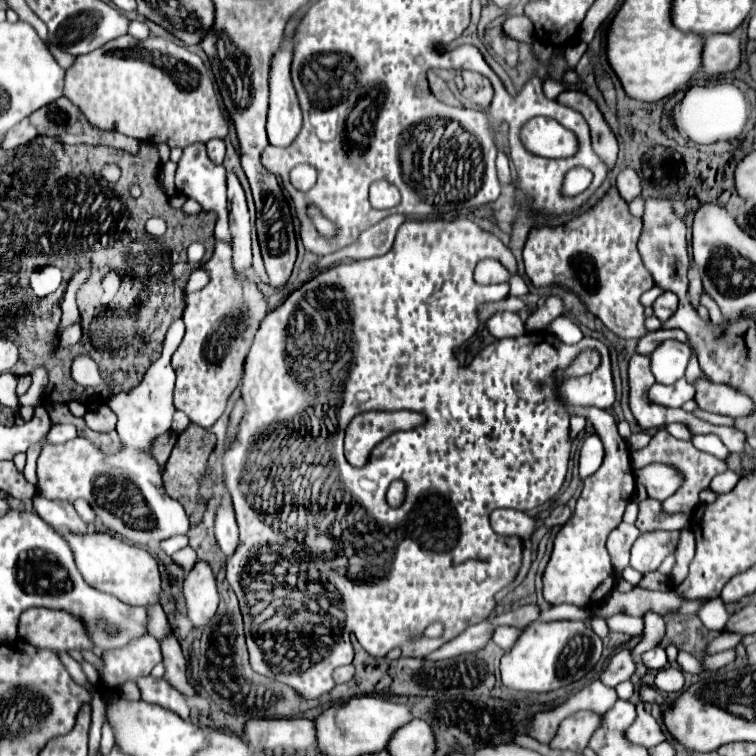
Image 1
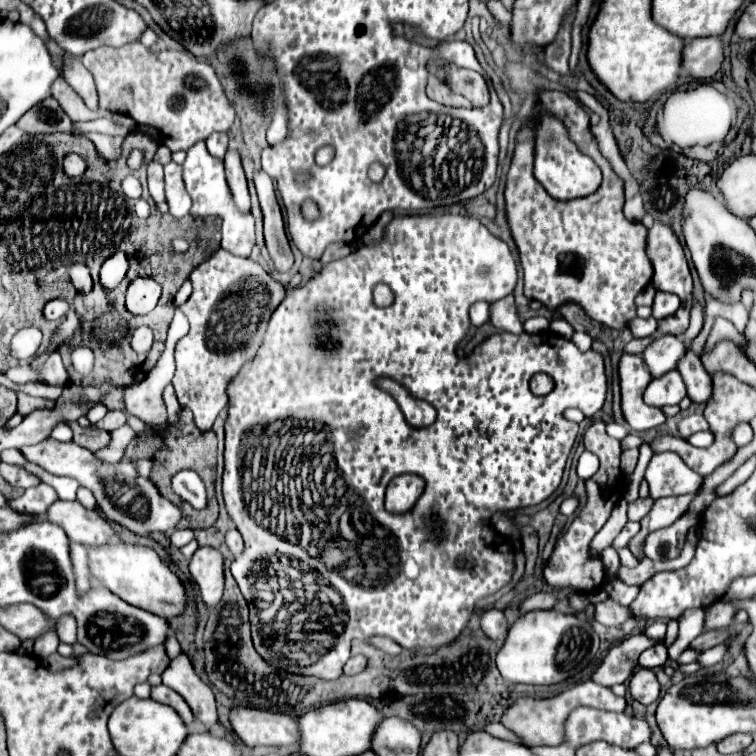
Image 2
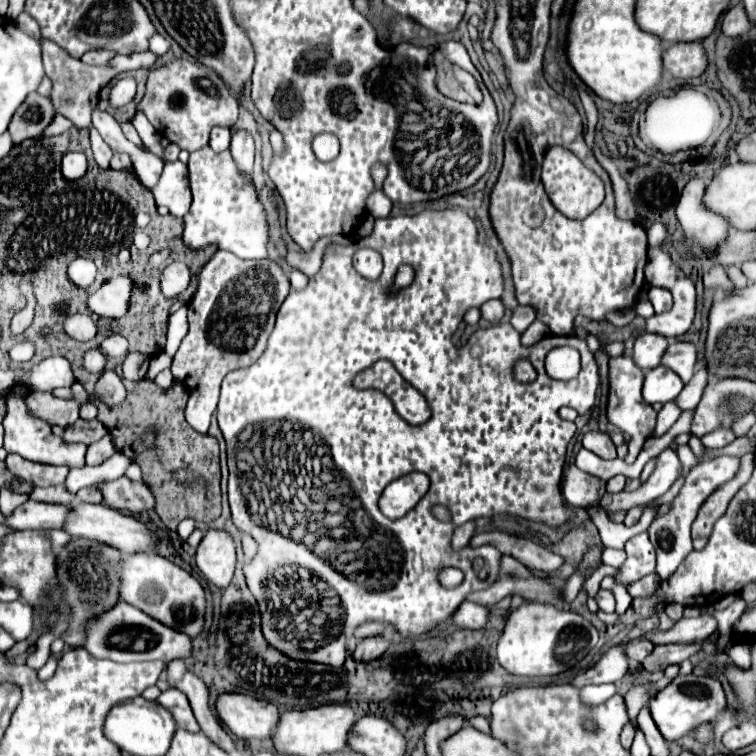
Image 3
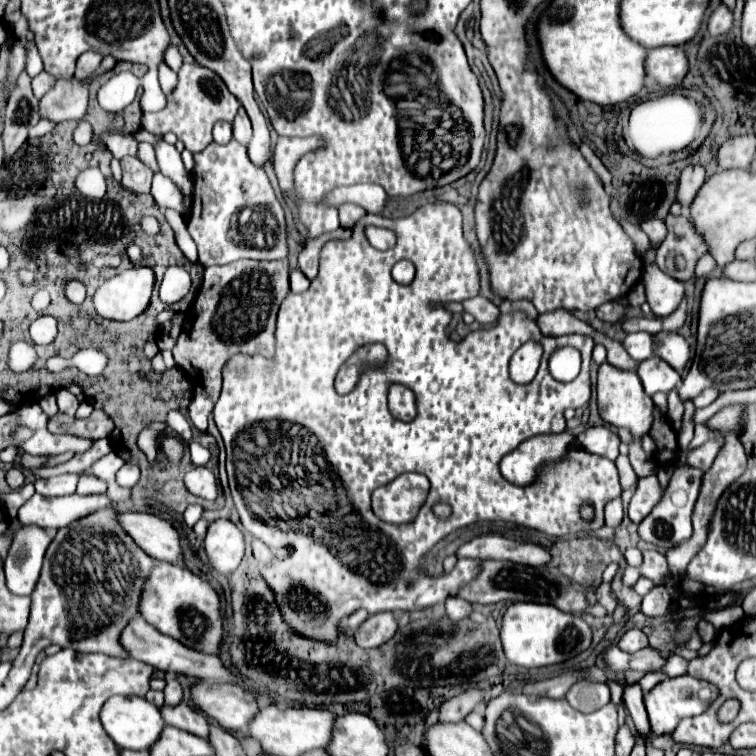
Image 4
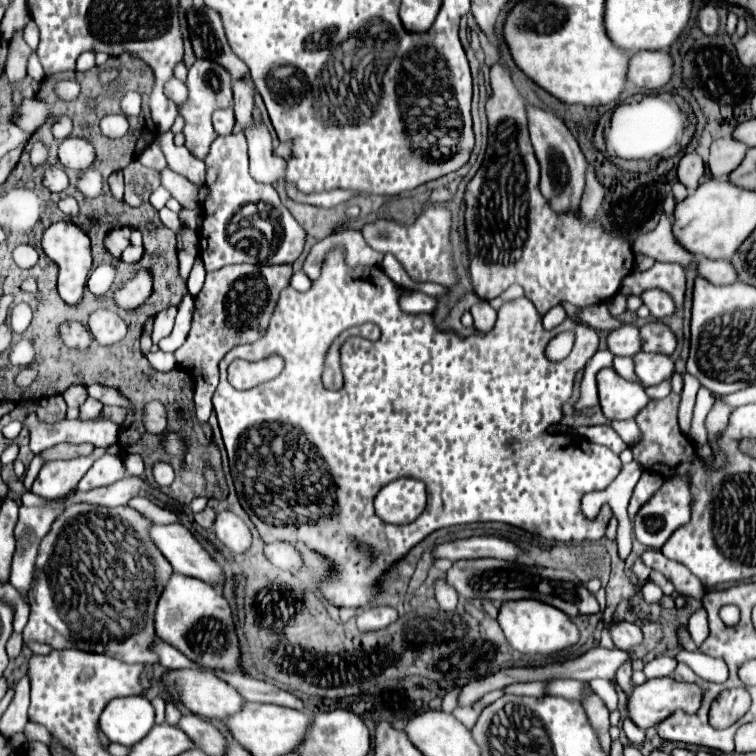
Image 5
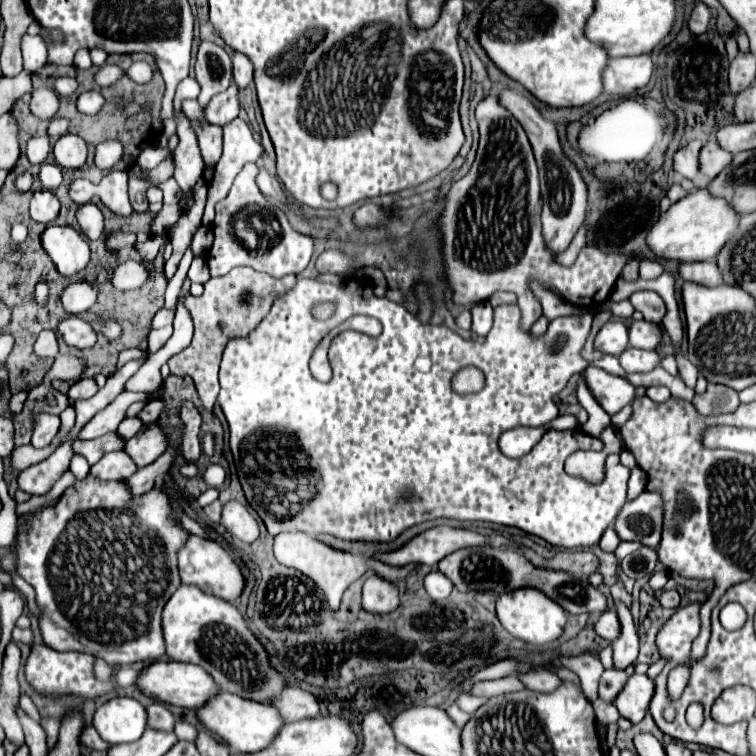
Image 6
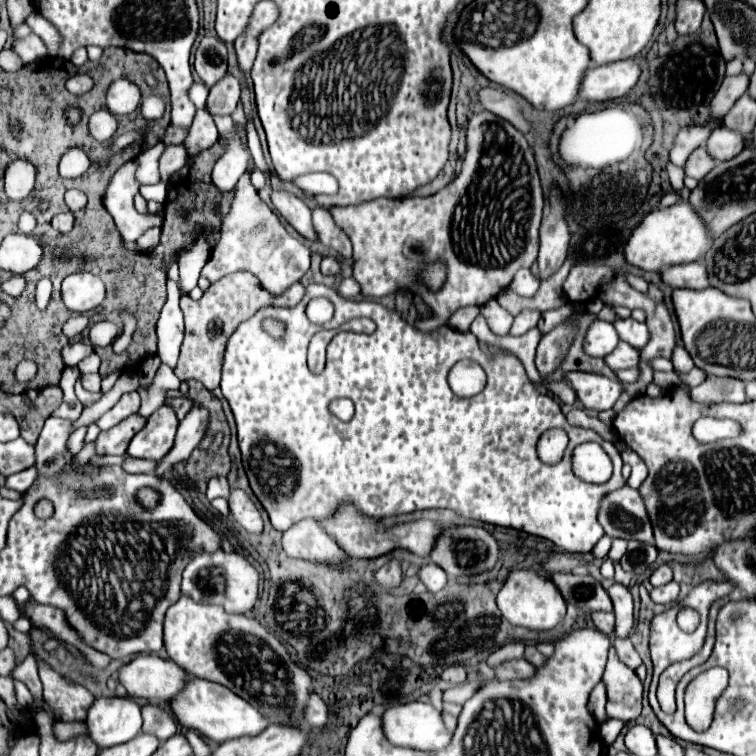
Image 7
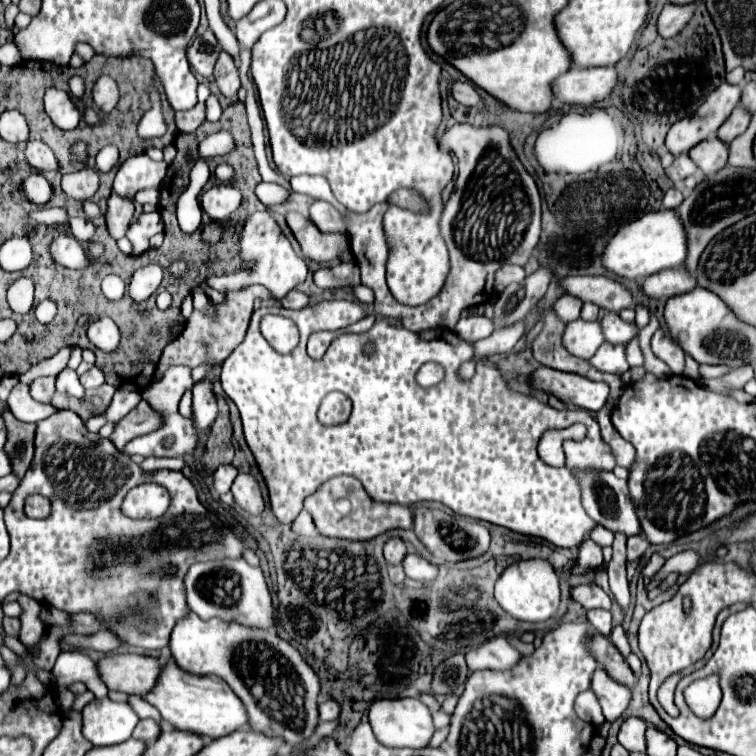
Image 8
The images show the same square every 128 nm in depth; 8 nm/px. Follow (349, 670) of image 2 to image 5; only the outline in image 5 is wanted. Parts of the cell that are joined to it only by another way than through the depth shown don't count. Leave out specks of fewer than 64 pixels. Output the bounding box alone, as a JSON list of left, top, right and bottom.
[356,606,398,632]

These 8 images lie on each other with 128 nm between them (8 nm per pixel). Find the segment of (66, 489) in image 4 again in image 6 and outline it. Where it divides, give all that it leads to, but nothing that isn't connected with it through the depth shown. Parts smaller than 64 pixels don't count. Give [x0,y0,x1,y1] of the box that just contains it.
[18,434,78,494]

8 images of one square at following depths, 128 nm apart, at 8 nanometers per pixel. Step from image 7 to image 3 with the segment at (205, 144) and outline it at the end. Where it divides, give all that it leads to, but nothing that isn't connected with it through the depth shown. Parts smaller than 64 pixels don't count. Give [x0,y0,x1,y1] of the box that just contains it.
[42,40,158,168]

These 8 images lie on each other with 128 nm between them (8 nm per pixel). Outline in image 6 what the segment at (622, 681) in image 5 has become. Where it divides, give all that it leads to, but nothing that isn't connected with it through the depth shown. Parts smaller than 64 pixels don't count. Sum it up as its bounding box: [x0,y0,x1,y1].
[612,602,638,670]

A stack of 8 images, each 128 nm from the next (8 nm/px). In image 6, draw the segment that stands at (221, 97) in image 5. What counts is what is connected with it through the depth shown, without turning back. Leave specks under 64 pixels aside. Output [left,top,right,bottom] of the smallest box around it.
[192,42,232,164]

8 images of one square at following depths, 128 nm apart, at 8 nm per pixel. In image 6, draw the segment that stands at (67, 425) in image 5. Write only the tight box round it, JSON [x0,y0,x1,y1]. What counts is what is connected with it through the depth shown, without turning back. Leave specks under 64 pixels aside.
[32,392,146,448]

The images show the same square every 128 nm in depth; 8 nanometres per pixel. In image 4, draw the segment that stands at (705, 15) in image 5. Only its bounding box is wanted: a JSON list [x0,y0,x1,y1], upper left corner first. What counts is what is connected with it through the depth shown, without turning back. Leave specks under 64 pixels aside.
[708,4,734,36]

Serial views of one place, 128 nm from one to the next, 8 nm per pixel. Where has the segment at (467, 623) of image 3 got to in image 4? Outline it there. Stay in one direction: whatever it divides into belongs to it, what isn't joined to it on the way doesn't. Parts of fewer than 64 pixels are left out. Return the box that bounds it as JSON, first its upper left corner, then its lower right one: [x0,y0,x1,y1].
[446,596,472,620]

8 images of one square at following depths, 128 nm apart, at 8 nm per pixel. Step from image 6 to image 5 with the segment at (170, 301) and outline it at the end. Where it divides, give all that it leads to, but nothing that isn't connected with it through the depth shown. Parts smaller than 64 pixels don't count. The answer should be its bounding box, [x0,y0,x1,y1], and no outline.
[152,306,176,344]

